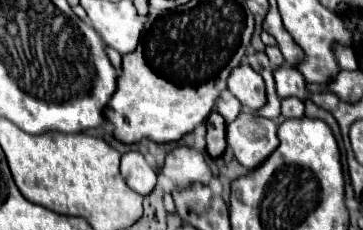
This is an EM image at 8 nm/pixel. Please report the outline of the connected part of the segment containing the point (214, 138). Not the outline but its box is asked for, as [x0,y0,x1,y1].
[206,111,226,157]

